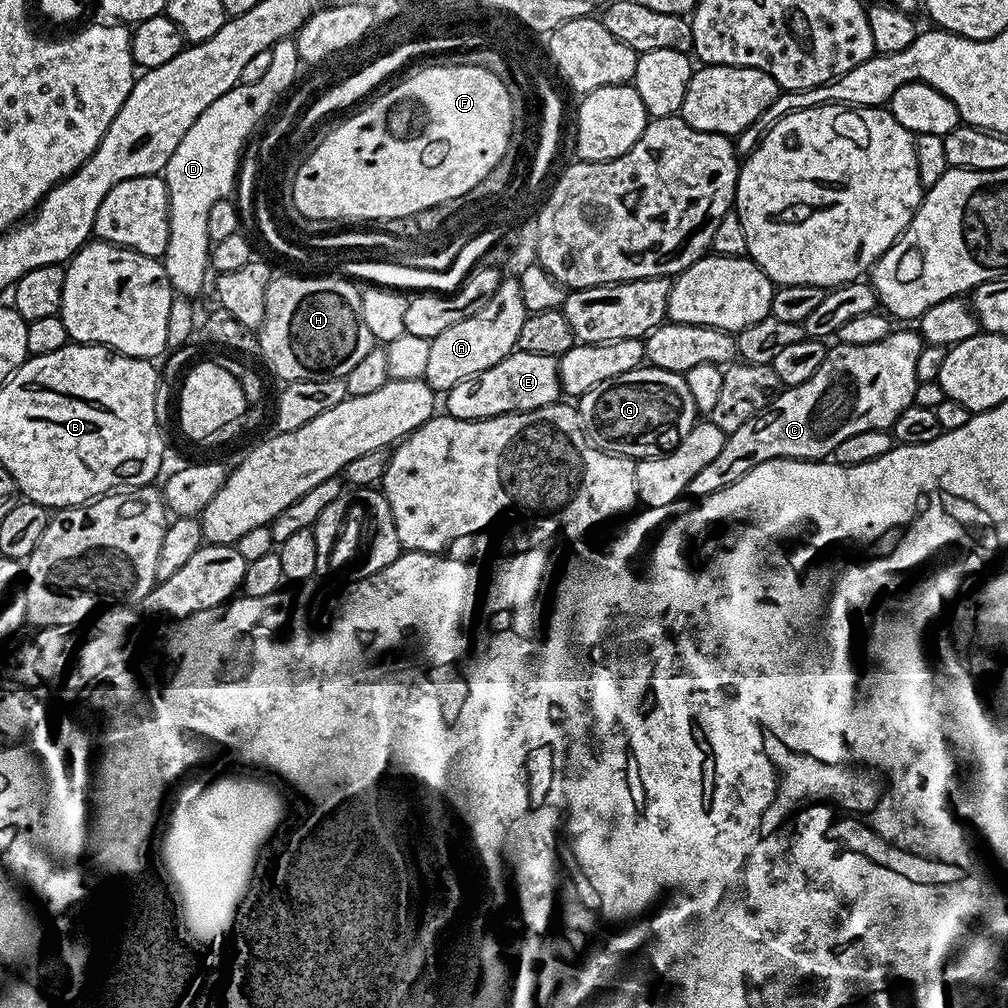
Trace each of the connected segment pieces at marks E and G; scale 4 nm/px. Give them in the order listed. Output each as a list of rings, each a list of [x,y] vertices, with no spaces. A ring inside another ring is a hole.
[[[519,350],[511,352],[498,366],[482,370],[478,375],[460,380],[448,389],[442,404],[447,415],[459,420],[485,420],[505,416],[511,412],[529,412],[550,406],[561,399],[560,365],[557,357],[530,354]]]
[[[651,366],[590,386],[578,398],[578,411],[584,436],[593,448],[615,456],[631,456],[635,461],[674,450],[698,422],[694,396],[683,375]]]

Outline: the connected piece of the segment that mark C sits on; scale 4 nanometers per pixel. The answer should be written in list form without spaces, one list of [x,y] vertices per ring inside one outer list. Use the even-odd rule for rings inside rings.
[[[893,330],[882,342],[870,342],[870,346],[846,346],[836,342],[828,348],[826,358],[806,382],[785,387],[775,402],[765,408],[750,422],[738,426],[738,430],[727,433],[722,451],[711,460],[692,481],[687,495],[692,498],[709,496],[745,476],[754,466],[771,460],[823,460],[831,457],[833,450],[845,438],[853,434],[862,434],[862,430],[888,430],[902,414],[902,410],[914,403],[914,390],[917,386],[916,363],[918,354],[925,343],[919,331],[900,332]]]

